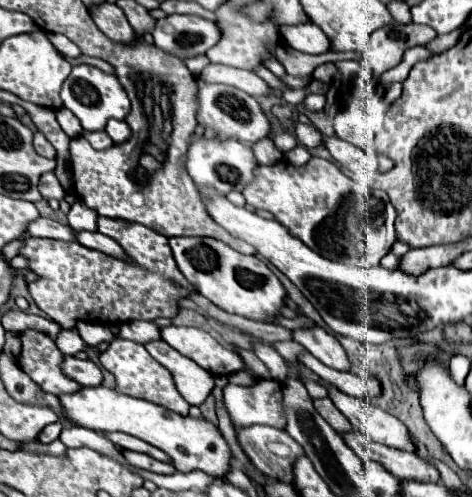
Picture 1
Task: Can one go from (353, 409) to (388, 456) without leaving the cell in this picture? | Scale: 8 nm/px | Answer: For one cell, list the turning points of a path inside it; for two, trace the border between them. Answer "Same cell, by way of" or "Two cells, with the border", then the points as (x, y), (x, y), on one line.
Two cells, with the border (356, 431), (367, 435), (368, 439), (371, 439), (373, 442), (415, 453)

